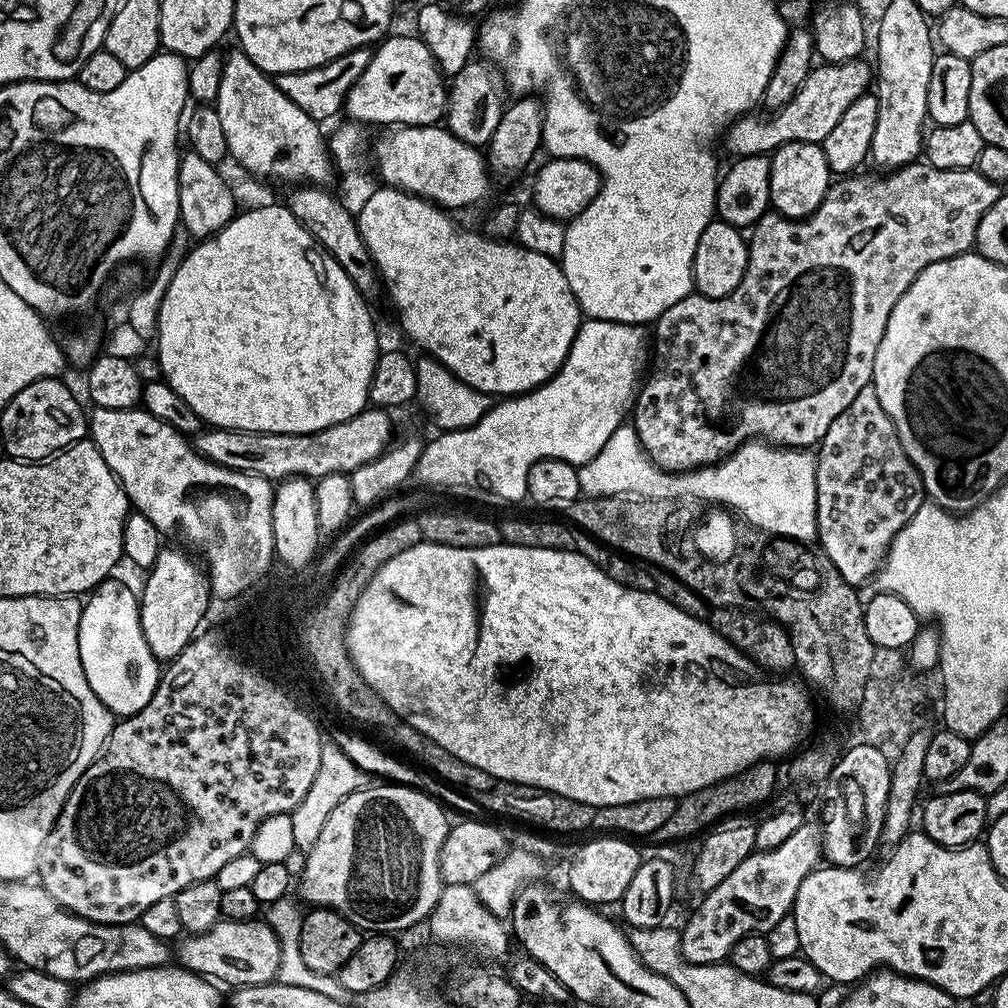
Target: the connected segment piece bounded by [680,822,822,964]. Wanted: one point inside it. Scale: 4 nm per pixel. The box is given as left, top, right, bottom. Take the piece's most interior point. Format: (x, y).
(758, 895)

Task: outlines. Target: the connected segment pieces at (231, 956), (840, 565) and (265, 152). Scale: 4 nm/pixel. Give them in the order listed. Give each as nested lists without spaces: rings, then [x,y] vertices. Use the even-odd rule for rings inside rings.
[[[221,918],[214,926],[210,926],[210,930],[185,935],[176,946],[174,958],[181,967],[188,969],[189,972],[197,972],[199,976],[211,978],[221,985],[232,984],[231,986],[236,988],[245,988],[270,984],[276,980],[278,974],[280,943],[274,930],[270,930],[270,926],[260,918]]]
[[[871,383],[858,390],[854,402],[850,402],[850,406],[846,406],[834,422],[830,422],[830,430],[826,430],[820,439],[815,458],[816,540],[819,551],[830,558],[848,584],[867,585],[884,565],[888,547],[902,526],[906,526],[906,522],[910,522],[910,518],[914,518],[916,511],[926,502],[922,478],[898,438],[894,422],[890,422],[882,410],[882,402],[878,402],[878,394]]]
[[[230,51],[224,57],[224,65],[222,66],[222,82],[218,89],[218,98],[214,105],[218,114],[219,121],[222,122],[222,131],[226,136],[226,146],[228,147],[227,155],[233,156],[259,181],[273,182],[277,180],[280,184],[288,184],[287,186],[300,186],[307,182],[312,186],[328,186],[331,185],[332,172],[334,173],[334,165],[328,150],[328,141],[325,133],[320,133],[321,125],[314,119],[310,118],[310,114],[306,114],[306,110],[302,110],[302,106],[294,106],[294,102],[290,102],[290,98],[286,98],[286,94],[282,94],[282,90],[278,90],[275,79],[269,73],[262,71],[258,66],[254,66],[254,62],[250,62],[250,58],[242,51]]]

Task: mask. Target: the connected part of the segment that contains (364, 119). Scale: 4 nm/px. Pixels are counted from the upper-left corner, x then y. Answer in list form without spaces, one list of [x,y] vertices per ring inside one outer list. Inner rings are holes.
[[[389,35],[379,41],[366,70],[344,100],[353,121],[365,126],[436,126],[445,119],[449,89],[434,54],[419,35]],[[380,48],[380,49],[379,49]]]

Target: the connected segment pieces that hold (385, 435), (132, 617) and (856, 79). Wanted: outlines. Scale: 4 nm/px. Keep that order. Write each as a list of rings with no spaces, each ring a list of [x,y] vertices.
[[[369,406],[346,422],[310,434],[243,432],[233,428],[209,427],[195,437],[194,447],[218,466],[273,482],[287,480],[290,476],[319,478],[335,472],[350,474],[358,470],[358,466],[366,466],[366,462],[381,456],[393,443],[392,420],[388,416],[391,415],[385,409]]]
[[[116,579],[104,580],[83,601],[78,622],[78,654],[90,690],[98,694],[113,717],[123,718],[138,714],[150,702],[160,684],[162,664],[142,634],[137,593]]]
[[[867,59],[848,60],[844,64],[825,64],[813,67],[802,86],[786,102],[786,106],[775,109],[768,116],[745,114],[729,124],[722,136],[722,144],[728,147],[729,157],[762,156],[771,154],[783,144],[790,142],[810,142],[821,145],[830,130],[841,121],[842,114],[854,102],[869,91],[874,80],[874,68]]]

